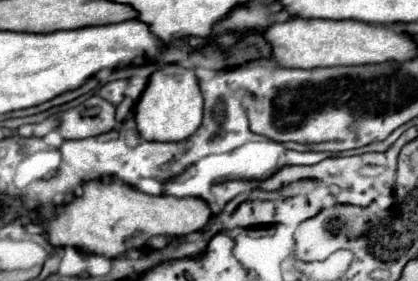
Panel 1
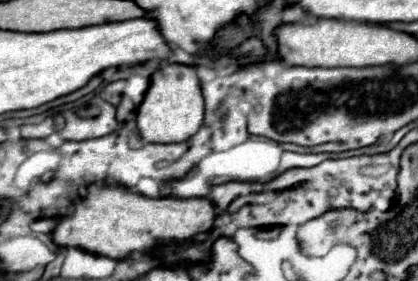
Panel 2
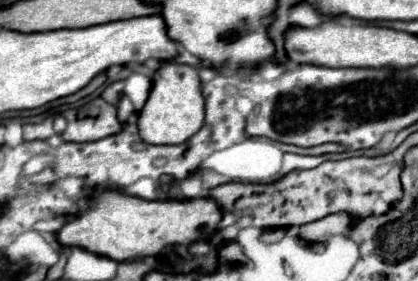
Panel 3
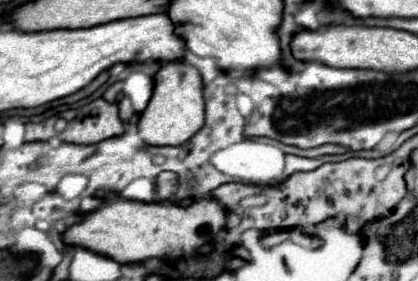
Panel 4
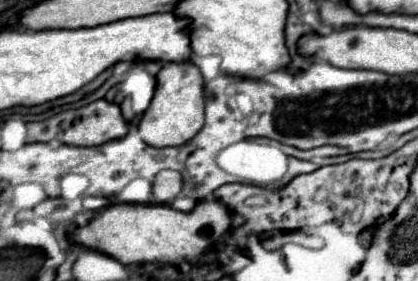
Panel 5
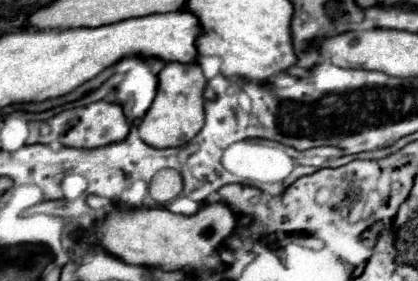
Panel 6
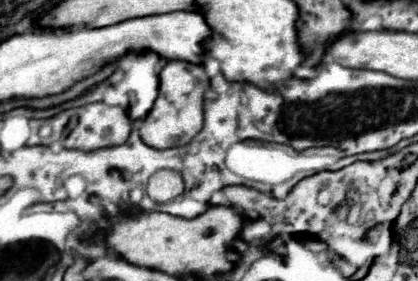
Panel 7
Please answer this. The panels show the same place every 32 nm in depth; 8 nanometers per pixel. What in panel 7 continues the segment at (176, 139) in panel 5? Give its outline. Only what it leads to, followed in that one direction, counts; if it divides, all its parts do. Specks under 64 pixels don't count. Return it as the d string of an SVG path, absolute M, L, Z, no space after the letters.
M180 60L168 62L160 72L158 98L140 126L140 138L152 148L174 148L188 144L202 130L202 102L208 84L208 76L200 64L188 64Z

